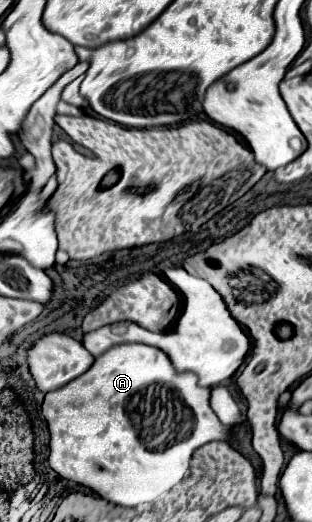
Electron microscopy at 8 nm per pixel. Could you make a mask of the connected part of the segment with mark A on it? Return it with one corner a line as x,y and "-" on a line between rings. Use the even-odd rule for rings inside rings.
117,344
117,346
111,346
107,352
103,352
101,356
95,358
95,362
91,364
91,368
85,374
67,382
59,390
51,390
51,392
45,394
43,416
47,420
49,434
51,434
51,440
49,440
49,464
51,464
51,468
59,476
87,486
87,488
95,490
101,498
105,498
113,504
119,504
119,506
139,506
139,504
145,504
145,502
155,502
161,494
169,492
185,476
185,472
189,470
191,456
199,446
203,446
207,442
213,442
213,440
231,442
229,440
229,428
219,422
219,418
215,416
215,412
209,406
209,388
201,388
197,384
195,374
177,372
165,352
161,352
159,348
147,346
147,344

